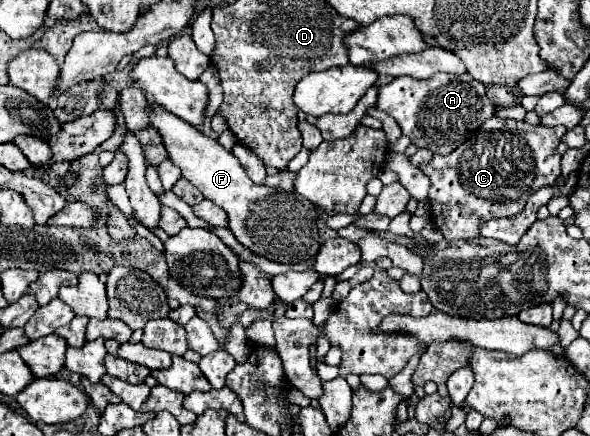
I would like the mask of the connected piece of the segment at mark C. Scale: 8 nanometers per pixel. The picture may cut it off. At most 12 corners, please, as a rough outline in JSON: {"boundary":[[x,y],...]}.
{"boundary":[[490,117],[420,165],[444,239],[562,175],[564,126]]}

